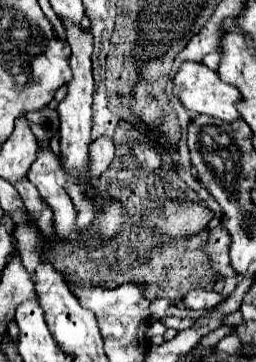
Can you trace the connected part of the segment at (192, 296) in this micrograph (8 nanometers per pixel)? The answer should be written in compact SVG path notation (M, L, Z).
M194 288L194 290L190 290L186 296L184 296L184 306L186 308L190 308L190 310L200 310L200 308L214 308L216 304L220 304L224 298L218 294L218 292L214 292L214 290L210 290L210 288Z

